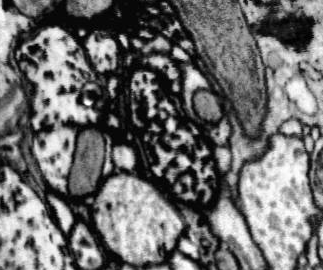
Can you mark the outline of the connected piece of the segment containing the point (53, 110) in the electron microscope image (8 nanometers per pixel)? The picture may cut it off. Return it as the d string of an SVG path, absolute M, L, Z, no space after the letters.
M46 25L38 29L32 37L22 41L16 49L16 61L26 75L26 79L32 83L32 113L42 117L42 123L50 129L58 125L78 125L88 127L96 125L100 121L100 113L96 107L84 107L80 103L82 87L90 81L94 81L98 75L94 69L90 69L90 61L86 61L86 51L82 49L82 43L62 25Z

